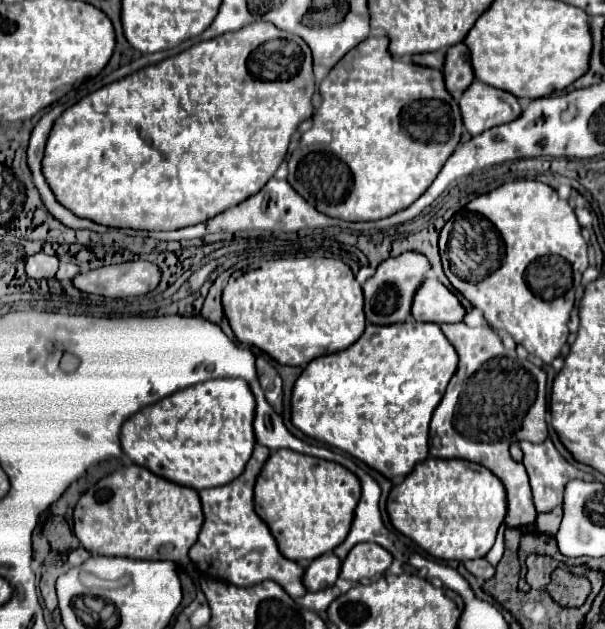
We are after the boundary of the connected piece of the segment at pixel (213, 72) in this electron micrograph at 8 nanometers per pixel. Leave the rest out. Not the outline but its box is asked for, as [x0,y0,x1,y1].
[43,22,315,230]

